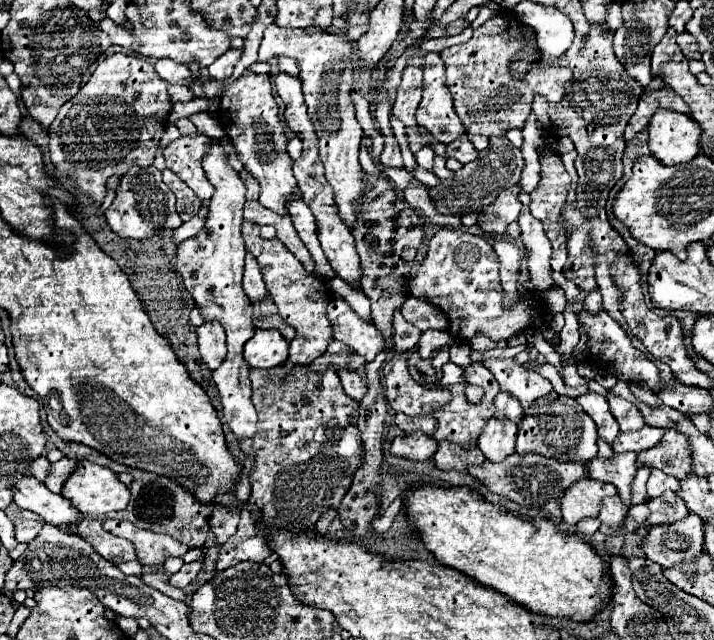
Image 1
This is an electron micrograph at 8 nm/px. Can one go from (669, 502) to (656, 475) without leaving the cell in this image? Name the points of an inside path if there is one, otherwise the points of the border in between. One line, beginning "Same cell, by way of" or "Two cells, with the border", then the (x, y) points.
Two cells, with the border (648, 499), (660, 498), (666, 491), (669, 490), (672, 490), (673, 492), (677, 493)

